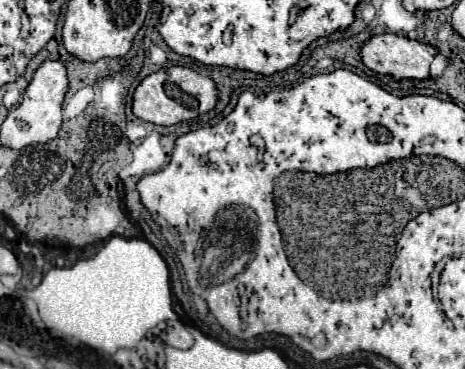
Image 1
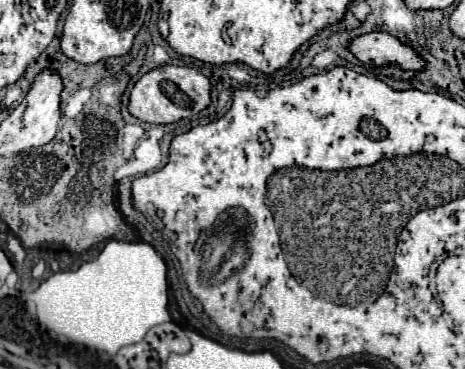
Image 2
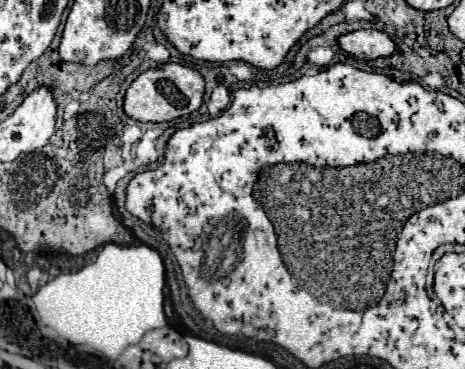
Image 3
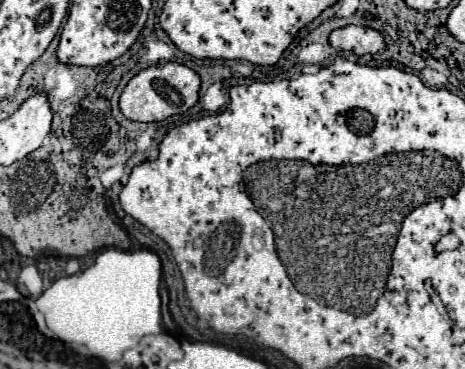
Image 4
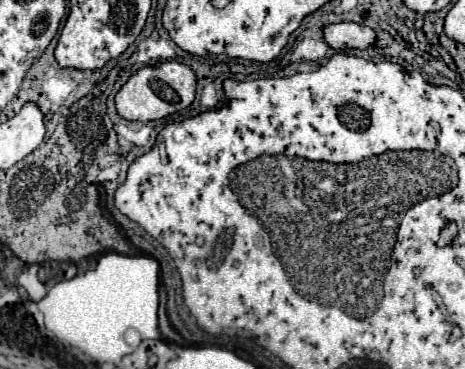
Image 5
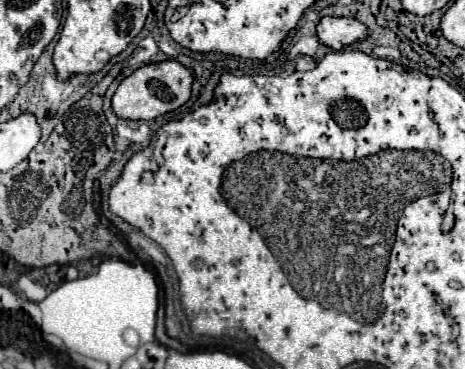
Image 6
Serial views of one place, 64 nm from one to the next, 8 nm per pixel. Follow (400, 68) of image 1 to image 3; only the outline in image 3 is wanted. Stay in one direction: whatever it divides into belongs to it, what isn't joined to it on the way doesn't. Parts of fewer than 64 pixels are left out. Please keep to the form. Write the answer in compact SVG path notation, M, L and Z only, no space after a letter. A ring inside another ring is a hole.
M354 30L336 38L336 44L358 58L376 60L380 56L390 56L394 52L394 42L388 34L380 30Z

